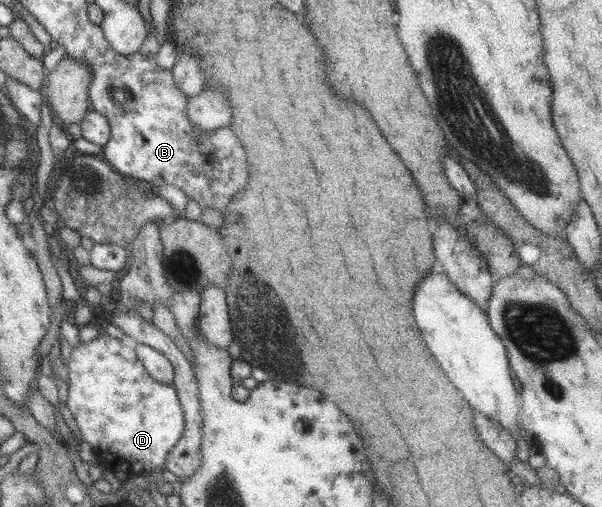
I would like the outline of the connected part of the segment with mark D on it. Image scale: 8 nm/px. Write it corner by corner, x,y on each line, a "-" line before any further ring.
102,332
97,339
76,345
70,356
69,398
67,406
73,413
83,438
113,471
124,471
129,476
161,471
172,446
184,431
184,410
175,385
156,381
137,358
134,344
120,341

